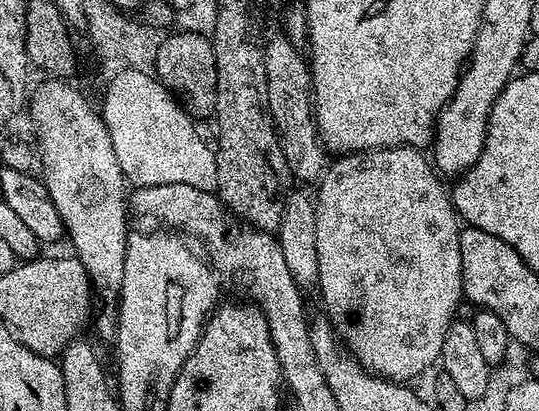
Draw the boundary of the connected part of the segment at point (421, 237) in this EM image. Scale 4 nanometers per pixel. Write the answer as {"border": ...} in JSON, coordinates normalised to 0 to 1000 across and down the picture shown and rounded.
{"border":[[[729,353],[722,363],[688,363],[673,372],[644,372],[627,380],[620,389],[625,394],[620,401],[616,394],[605,409],[586,453],[588,470],[584,467],[584,611],[592,611],[592,669],[586,701],[596,703],[596,732],[603,740],[601,769],[610,774],[612,791],[623,800],[640,847],[675,893],[679,908],[694,908],[699,917],[716,917],[722,927],[738,932],[764,929],[764,917],[777,915],[787,898],[801,900],[813,886],[822,825],[829,815],[833,793],[850,769],[848,740],[857,740],[859,732],[852,530],[840,504],[835,462],[818,453],[820,433],[800,399],[798,384],[790,375],[787,382],[781,372],[787,370],[774,358]]]}

